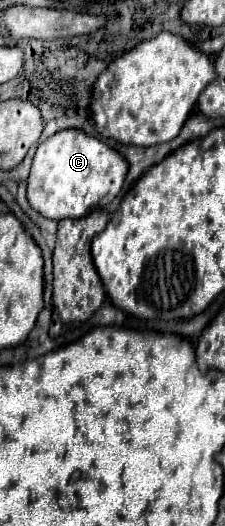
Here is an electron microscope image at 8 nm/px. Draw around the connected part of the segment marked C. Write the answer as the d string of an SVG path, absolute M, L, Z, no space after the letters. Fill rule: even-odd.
M63 129L37 147L27 179L27 199L47 219L77 219L109 205L121 191L127 171L129 163L119 151L83 129Z

